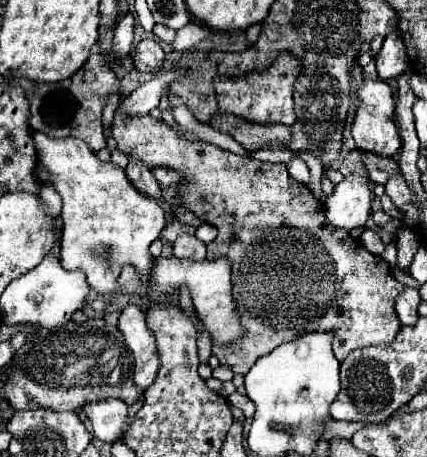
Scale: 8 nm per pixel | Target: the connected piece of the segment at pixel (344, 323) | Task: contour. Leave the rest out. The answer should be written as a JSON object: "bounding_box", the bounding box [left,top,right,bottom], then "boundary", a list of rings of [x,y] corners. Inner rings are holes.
{"bounding_box":[113,68,405,376],"boundary":[[[171,68],[171,70],[159,70],[153,80],[141,84],[137,90],[133,90],[133,92],[119,104],[119,110],[121,110],[123,114],[121,114],[121,112],[115,114],[115,120],[113,120],[113,138],[117,140],[117,150],[123,152],[123,154],[127,154],[131,160],[139,160],[139,162],[147,164],[149,168],[161,166],[161,168],[175,170],[175,172],[181,176],[181,180],[179,180],[179,194],[177,194],[177,196],[179,196],[179,204],[181,204],[185,210],[189,210],[189,212],[193,212],[195,216],[199,216],[203,222],[207,222],[207,224],[211,224],[211,226],[215,226],[215,228],[219,230],[219,234],[217,234],[217,244],[207,244],[207,258],[219,258],[219,256],[231,258],[231,262],[233,262],[233,296],[235,296],[235,302],[237,302],[237,310],[239,310],[241,322],[243,322],[243,326],[247,328],[243,340],[239,340],[239,342],[235,342],[235,344],[231,344],[231,346],[227,346],[227,348],[215,346],[215,352],[213,352],[213,354],[219,358],[219,362],[221,362],[223,366],[231,366],[231,370],[233,370],[235,374],[243,374],[243,376],[245,376],[245,374],[251,370],[251,366],[255,364],[257,358],[269,354],[269,352],[275,350],[279,344],[291,342],[291,340],[299,338],[303,332],[307,334],[307,332],[321,332],[321,330],[333,330],[333,332],[335,332],[335,338],[333,338],[333,352],[335,352],[335,356],[337,356],[339,362],[343,362],[343,360],[349,356],[349,352],[353,352],[353,350],[357,350],[357,348],[365,348],[365,346],[371,346],[371,344],[391,344],[391,342],[395,340],[397,332],[399,332],[399,326],[401,326],[401,322],[399,322],[399,318],[397,318],[397,312],[395,312],[395,300],[397,300],[399,292],[403,292],[405,286],[399,284],[399,282],[391,276],[389,264],[387,264],[381,256],[379,256],[379,262],[377,262],[377,256],[371,254],[371,252],[367,252],[367,250],[359,244],[359,240],[355,240],[355,238],[351,238],[347,232],[343,232],[343,230],[339,230],[339,228],[327,224],[327,218],[325,218],[325,212],[323,212],[323,204],[311,194],[311,190],[309,190],[305,184],[301,184],[301,188],[299,188],[299,182],[289,176],[285,164],[271,164],[271,162],[261,162],[261,160],[255,160],[255,158],[243,158],[243,156],[231,154],[231,152],[227,152],[227,150],[221,150],[221,148],[211,146],[211,144],[205,144],[205,142],[187,140],[187,138],[183,138],[177,130],[165,126],[161,120],[151,118],[149,112],[151,112],[153,108],[157,108],[161,94],[163,94],[163,92],[169,88],[169,84],[173,84],[177,78],[179,78],[179,74],[177,74],[177,70],[173,70],[173,68]]]}

